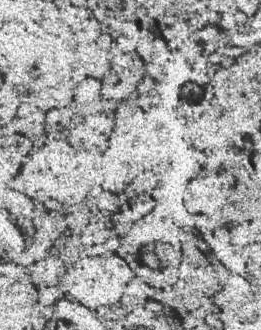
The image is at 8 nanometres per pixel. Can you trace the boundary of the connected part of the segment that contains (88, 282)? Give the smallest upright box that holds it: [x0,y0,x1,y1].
[61,254,133,310]

